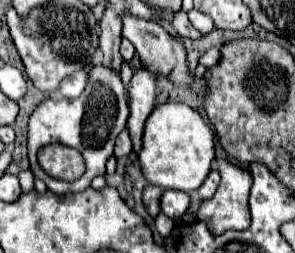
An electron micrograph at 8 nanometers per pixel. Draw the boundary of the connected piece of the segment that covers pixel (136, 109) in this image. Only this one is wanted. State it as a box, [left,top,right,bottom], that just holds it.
[126,66,158,154]

